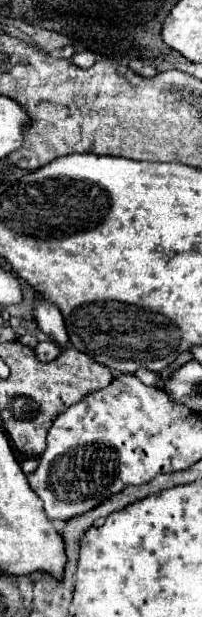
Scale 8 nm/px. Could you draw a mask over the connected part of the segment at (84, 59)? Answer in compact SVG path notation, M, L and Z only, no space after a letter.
M82 51L82 53L76 53L76 55L72 57L72 61L74 61L78 67L86 69L86 67L94 65L94 61L96 61L96 55L94 55L94 53L90 53L90 51Z

